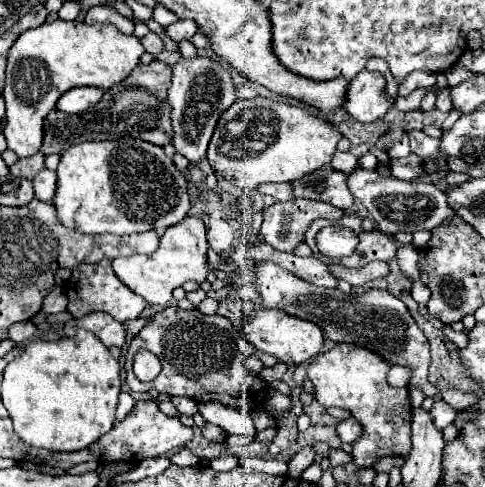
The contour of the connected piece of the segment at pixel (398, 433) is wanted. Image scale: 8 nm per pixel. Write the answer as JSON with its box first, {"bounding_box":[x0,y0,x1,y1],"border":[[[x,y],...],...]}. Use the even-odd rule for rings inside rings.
{"bounding_box":[308,342,412,468],"border":[[[340,342],[334,344],[330,350],[318,354],[310,364],[308,364],[308,378],[314,384],[314,398],[322,404],[322,406],[338,406],[344,410],[350,410],[350,414],[362,424],[362,436],[352,444],[352,462],[358,468],[366,468],[372,466],[374,462],[378,462],[380,458],[386,456],[408,456],[412,450],[412,402],[408,396],[406,388],[394,388],[388,384],[386,376],[388,376],[390,364],[380,358],[376,352],[360,346],[360,344],[348,344],[348,342]]]}

